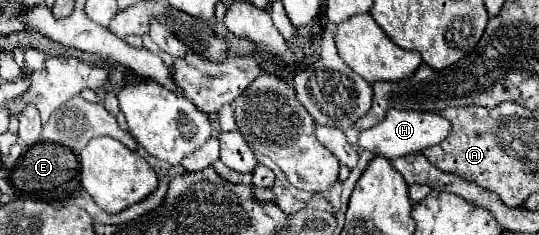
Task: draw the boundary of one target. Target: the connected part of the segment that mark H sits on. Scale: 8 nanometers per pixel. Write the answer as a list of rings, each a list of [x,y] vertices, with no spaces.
[[[393,108],[393,110],[389,110],[389,114],[385,116],[383,122],[361,132],[359,146],[373,152],[373,154],[383,154],[389,160],[395,160],[399,156],[415,154],[415,152],[421,152],[421,150],[441,142],[449,132],[451,132],[451,122],[447,118],[443,118],[441,114]]]

